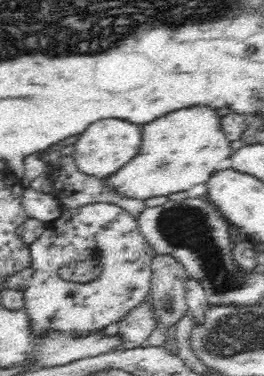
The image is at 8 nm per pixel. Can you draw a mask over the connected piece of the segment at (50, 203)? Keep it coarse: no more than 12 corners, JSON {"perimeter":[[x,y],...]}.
{"perimeter":[[24,188],[30,218],[50,222],[64,212],[55,192]]}

